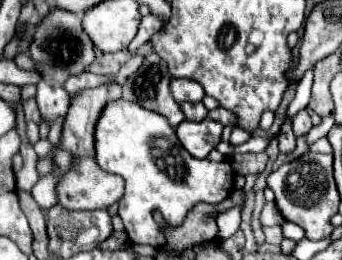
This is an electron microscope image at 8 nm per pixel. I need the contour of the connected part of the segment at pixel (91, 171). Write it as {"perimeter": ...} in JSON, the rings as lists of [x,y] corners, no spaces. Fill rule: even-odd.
{"perimeter":[[[110,81],[110,83],[102,83],[98,87],[92,87],[92,89],[82,89],[82,91],[74,93],[70,99],[70,109],[64,119],[62,137],[60,137],[60,143],[56,145],[58,149],[68,151],[72,155],[70,169],[64,175],[60,175],[58,183],[56,183],[56,199],[58,199],[58,205],[62,205],[64,209],[70,209],[70,211],[108,209],[112,203],[116,203],[122,197],[122,189],[124,189],[122,177],[98,169],[98,165],[94,161],[94,133],[92,133],[94,119],[102,111],[102,105],[106,105],[106,101],[120,99],[120,95],[122,95],[122,87],[116,81]]]}

